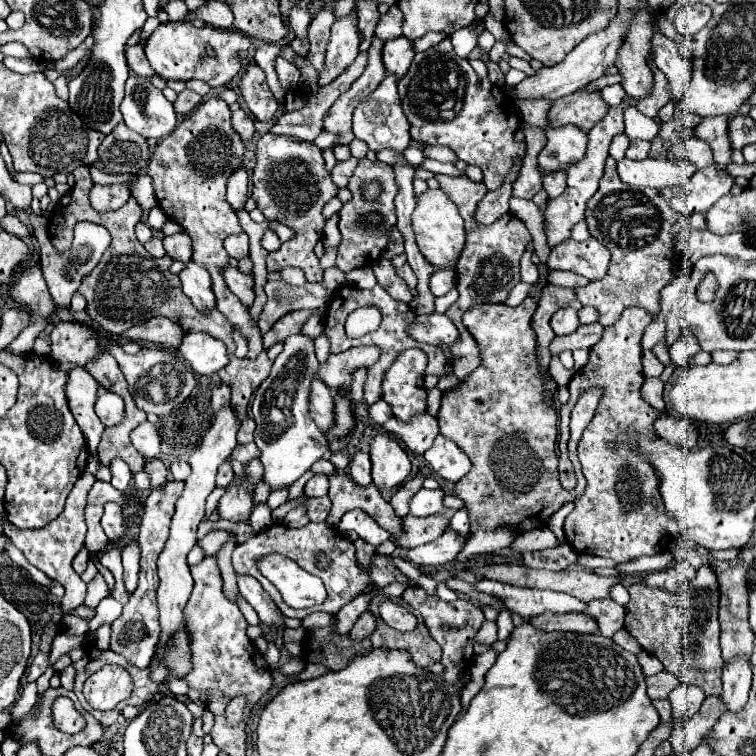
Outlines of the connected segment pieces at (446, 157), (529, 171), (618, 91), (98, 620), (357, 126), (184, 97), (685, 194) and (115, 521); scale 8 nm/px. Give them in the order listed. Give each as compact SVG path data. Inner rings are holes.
M428 146L426 158L434 158L438 162L450 162L450 164L458 162L458 156L450 148L446 148L446 146Z
M526 154L518 180L514 182L514 196L530 200L536 192L542 190L542 174L538 172L536 156Z
M613 84L606 86L601 90L602 97L604 101L610 106L617 106L622 101L622 98L625 96L625 91L622 90L621 84Z
M106 596L106 598L98 604L96 616L92 618L88 630L92 632L92 630L96 630L98 626L102 626L102 624L106 624L106 622L114 622L114 620L120 616L120 612L122 612L120 602L114 600L114 598L110 598L110 596Z
M388 74L386 80L354 110L354 124L352 124L354 136L364 140L368 144L368 148L374 152L378 152L382 148L394 148L394 150L404 152L410 142L410 132L408 132L410 128L408 128L408 120L400 106L396 84L398 84L398 78Z
M186 88L186 90L182 90L182 92L178 94L178 98L176 98L176 102L174 102L174 110L176 110L178 116L186 116L186 114L190 114L200 102L202 102L202 96Z
M716 166L696 170L694 176L670 200L670 208L684 216L692 216L698 212L704 214L720 196L730 192L732 184L734 178L728 172L718 170Z
M106 502L104 504L104 516L102 516L102 528L106 536L110 538L112 544L118 544L124 536L124 518L122 518L122 508L116 502Z

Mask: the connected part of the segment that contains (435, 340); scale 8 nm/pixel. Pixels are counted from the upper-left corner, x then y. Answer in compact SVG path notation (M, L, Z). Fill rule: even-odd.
M432 312L428 316L418 316L416 324L410 328L412 338L428 342L432 346L450 346L460 338L460 332L452 318Z

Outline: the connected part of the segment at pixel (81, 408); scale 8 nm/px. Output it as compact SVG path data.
M84 368L70 370L70 380L68 380L68 388L66 388L68 402L72 408L72 414L76 416L78 426L84 430L90 454L97 452L98 442L106 428L94 412L98 386L100 384L96 382L96 378L92 378Z

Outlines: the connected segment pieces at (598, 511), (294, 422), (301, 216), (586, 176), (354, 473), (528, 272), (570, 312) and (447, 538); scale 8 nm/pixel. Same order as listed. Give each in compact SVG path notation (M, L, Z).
M626 308L624 316L616 324L608 326L600 344L590 350L588 364L570 380L570 400L560 408L560 482L566 490L574 490L576 478L566 448L570 438L570 412L588 388L602 388L602 398L598 402L596 414L578 444L578 456L588 486L586 492L578 500L574 500L574 510L564 522L564 534L566 542L578 554L604 556L612 558L618 564L636 560L640 556L662 554L668 544L680 534L678 524L664 512L664 504L658 492L658 480L652 472L652 466L638 456L632 456L632 452L624 452L622 444L620 452L612 452L612 436L616 436L620 428L630 426L638 432L648 432L648 436L656 434L652 428L656 410L640 394L640 388L644 384L640 342L652 318L654 316L644 308Z
M292 334L284 340L284 350L276 356L268 378L254 392L250 410L256 422L256 446L262 452L264 480L272 490L296 482L328 450L328 440L312 420L308 406L318 368L320 362L314 354L314 340L306 334Z
M268 132L258 140L252 182L252 196L258 200L258 208L262 210L262 214L270 220L278 220L294 228L296 232L296 238L284 242L276 252L268 254L268 272L296 266L302 268L308 282L320 282L322 268L318 264L318 256L314 254L314 246L322 238L322 228L326 222L322 218L322 206L338 192L336 184L324 168L322 150L312 142L300 142L296 138L276 136Z
M620 104L618 108L610 108L610 112L606 114L604 120L600 120L592 130L590 130L590 142L588 142L588 152L584 156L584 160L580 160L580 164L574 164L572 168L568 168L566 176L568 176L568 186L564 190L562 196L558 196L556 200L548 202L548 210L546 210L546 236L548 236L548 244L560 244L562 240L570 238L570 228L584 220L584 212L586 212L586 204L588 200L596 194L598 184L604 176L604 164L608 158L608 148L614 140L614 136L618 136L624 126L622 126L622 110L624 104Z
M356 452L356 454L352 456L350 476L352 476L360 486L368 486L368 482L372 482L372 476L370 476L370 454L368 454L368 452Z
M534 242L528 244L528 248L522 254L522 262L520 262L520 276L522 282L536 282L540 278L538 266L532 262L532 254L534 254Z
M562 308L562 310L558 310L558 312L552 316L550 326L552 326L552 330L554 330L556 336L572 334L572 332L576 332L576 328L580 326L578 312L576 312L574 308Z
M448 528L434 542L408 550L406 558L408 558L408 562L412 562L416 566L442 566L442 564L448 564L450 560L454 560L456 554L462 550L462 546L464 544L460 542L458 534L452 528Z

